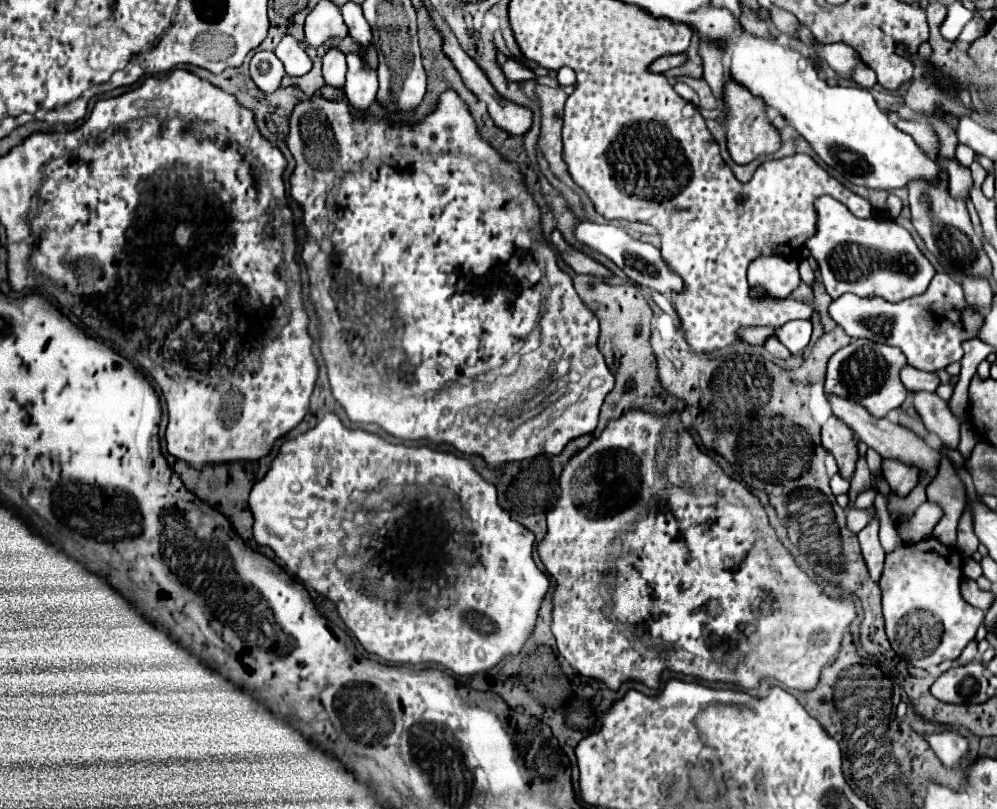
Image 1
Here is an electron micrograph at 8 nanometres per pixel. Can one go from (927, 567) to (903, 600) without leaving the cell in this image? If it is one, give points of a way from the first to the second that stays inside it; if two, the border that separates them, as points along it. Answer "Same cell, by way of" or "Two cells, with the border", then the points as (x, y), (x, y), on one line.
Same cell, by way of (917, 584)

